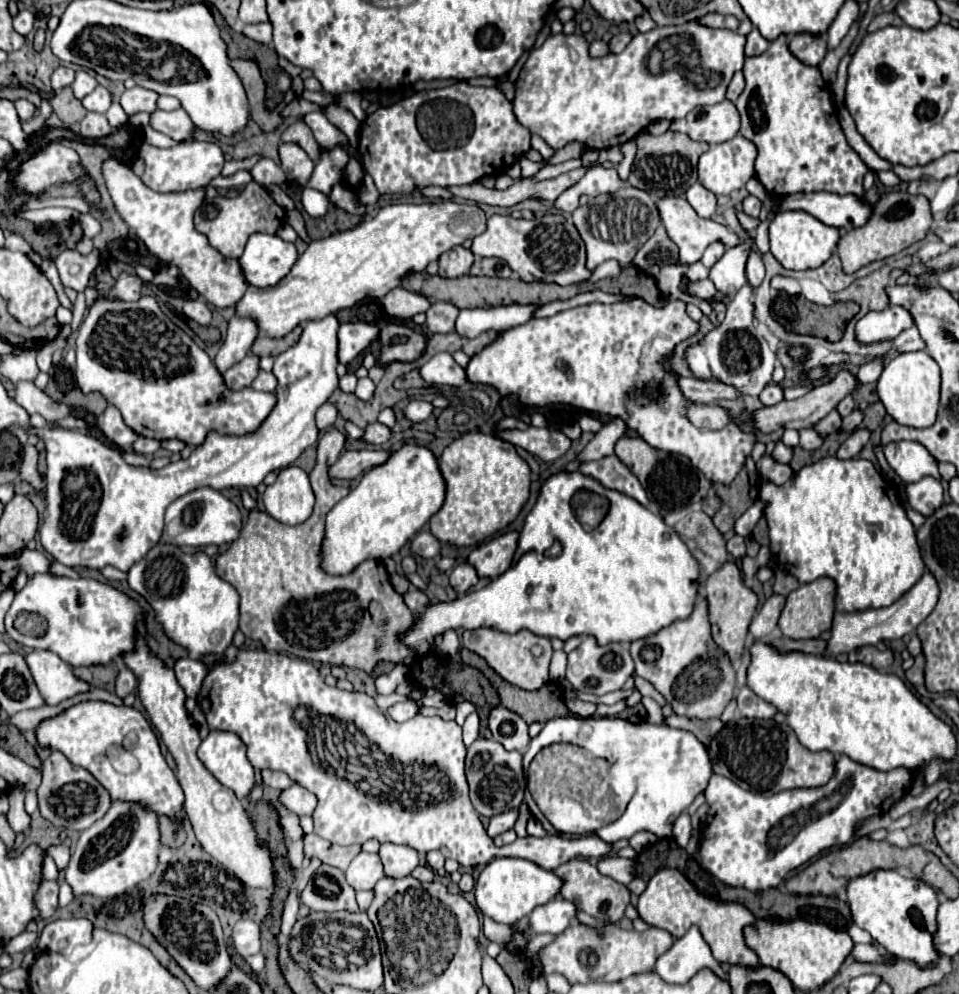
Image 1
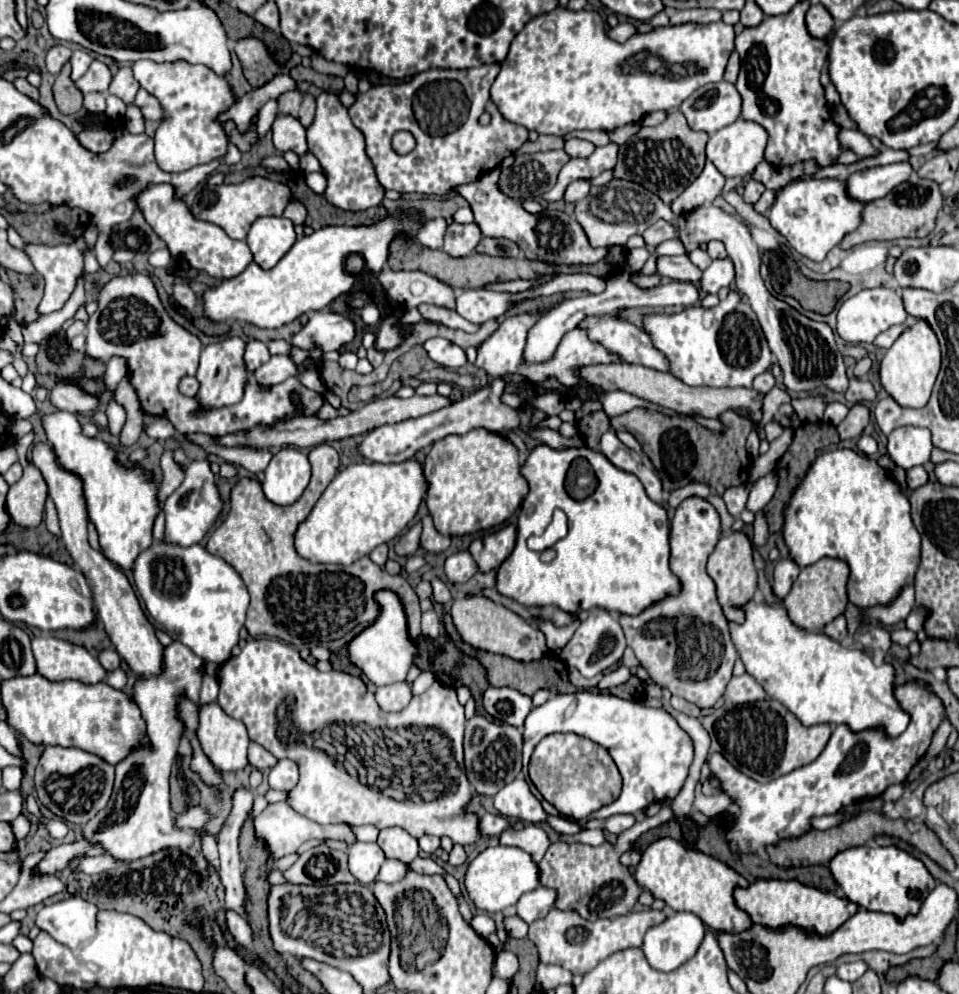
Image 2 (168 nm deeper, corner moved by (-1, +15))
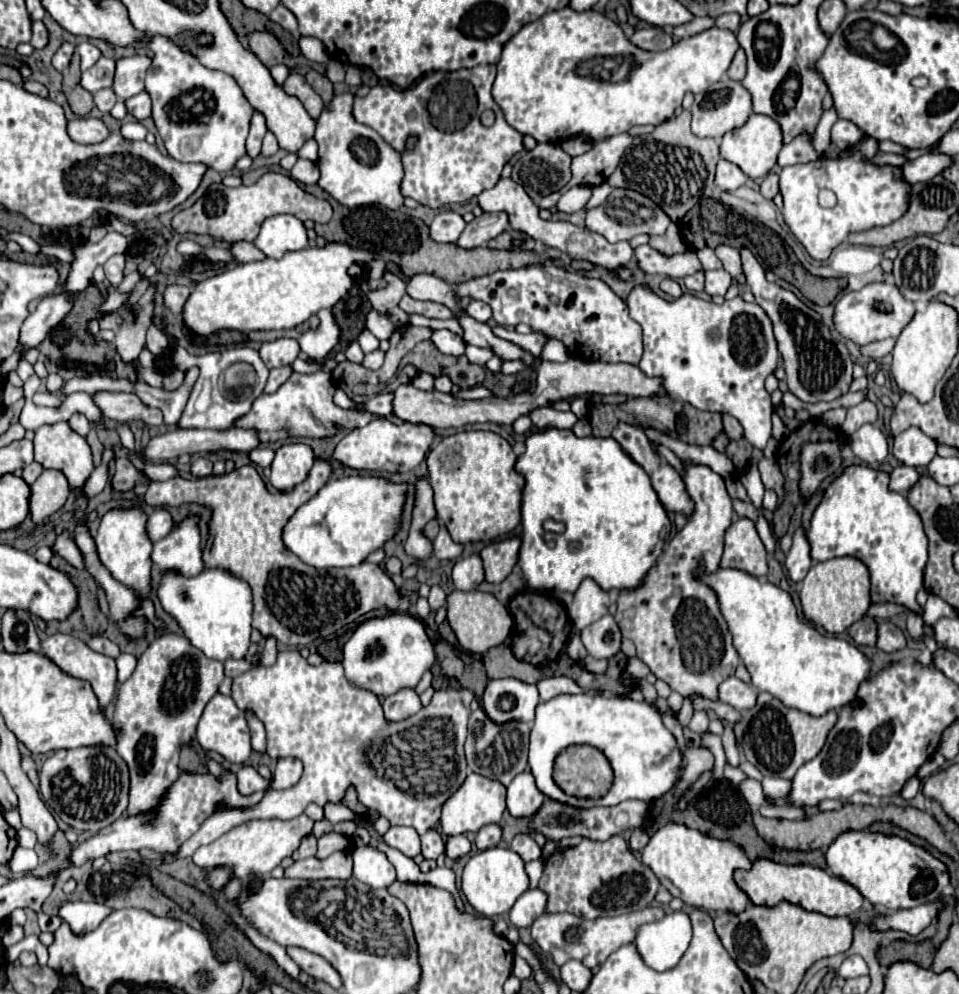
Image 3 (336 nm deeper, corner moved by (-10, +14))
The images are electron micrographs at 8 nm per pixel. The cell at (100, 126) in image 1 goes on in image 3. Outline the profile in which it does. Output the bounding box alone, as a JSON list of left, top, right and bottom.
[93,89,117,111]

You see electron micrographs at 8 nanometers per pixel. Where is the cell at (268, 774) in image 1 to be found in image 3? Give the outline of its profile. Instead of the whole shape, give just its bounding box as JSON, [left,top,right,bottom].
[245,711,265,751]

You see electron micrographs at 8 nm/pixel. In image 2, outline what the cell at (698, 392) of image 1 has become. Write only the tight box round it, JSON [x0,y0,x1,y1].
[580,316,670,372]

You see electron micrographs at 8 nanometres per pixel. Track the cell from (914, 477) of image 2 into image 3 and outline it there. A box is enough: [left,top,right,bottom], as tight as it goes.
[889,465,921,493]

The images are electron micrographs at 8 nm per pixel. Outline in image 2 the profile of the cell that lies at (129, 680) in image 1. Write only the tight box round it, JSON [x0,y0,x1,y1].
[98,648,122,672]

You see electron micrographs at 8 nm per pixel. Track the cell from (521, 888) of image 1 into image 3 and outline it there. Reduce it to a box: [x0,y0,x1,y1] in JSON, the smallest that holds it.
[461,847,529,917]

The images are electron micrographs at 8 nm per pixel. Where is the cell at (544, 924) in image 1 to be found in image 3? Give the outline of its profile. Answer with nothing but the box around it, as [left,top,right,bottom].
[509,889,545,927]

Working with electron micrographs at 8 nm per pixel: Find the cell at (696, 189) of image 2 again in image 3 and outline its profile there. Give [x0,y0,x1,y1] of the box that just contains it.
[715,159,747,191]

